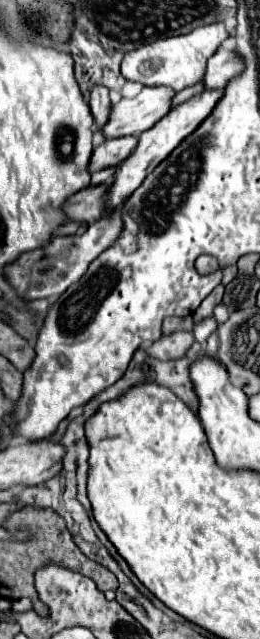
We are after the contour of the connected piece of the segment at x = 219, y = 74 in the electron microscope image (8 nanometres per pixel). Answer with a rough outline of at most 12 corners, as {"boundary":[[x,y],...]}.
{"boundary":[[231,45],[207,61],[205,89],[221,89],[243,61]]}

